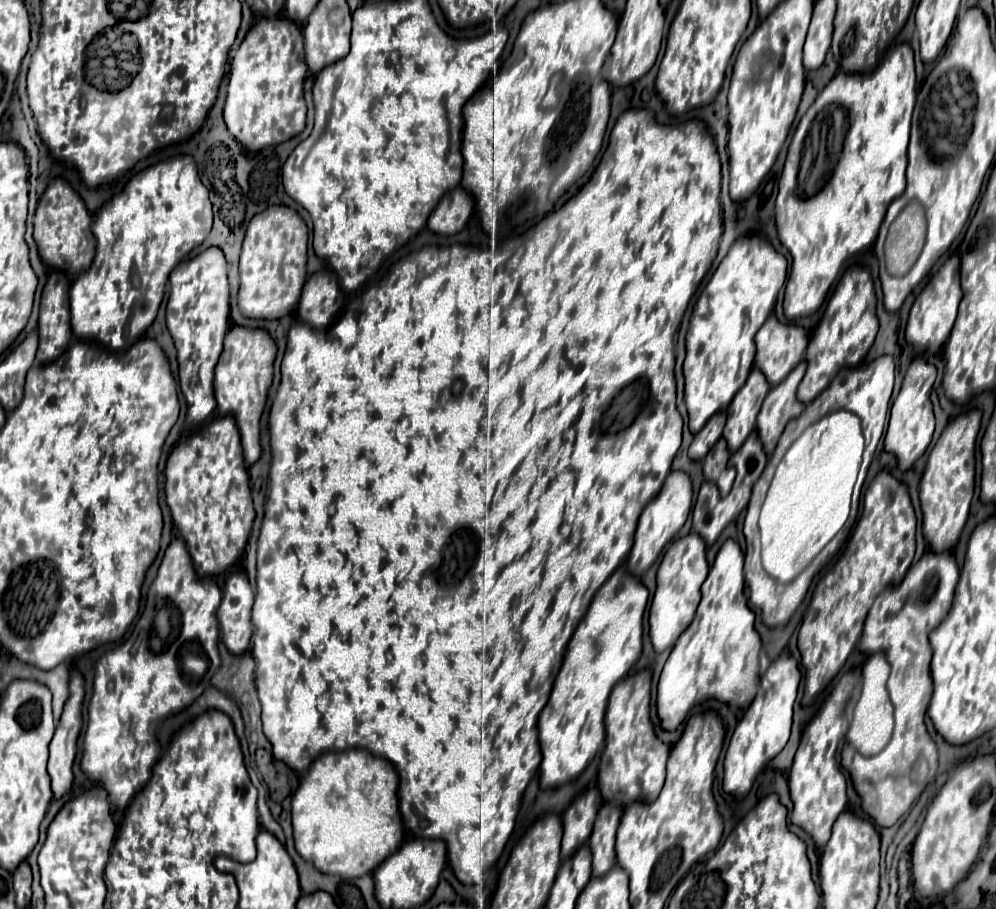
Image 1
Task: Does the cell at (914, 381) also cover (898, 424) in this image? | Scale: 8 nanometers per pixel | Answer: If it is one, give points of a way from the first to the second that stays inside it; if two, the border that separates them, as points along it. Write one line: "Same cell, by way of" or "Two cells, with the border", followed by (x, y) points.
Same cell, by way of (902, 402)

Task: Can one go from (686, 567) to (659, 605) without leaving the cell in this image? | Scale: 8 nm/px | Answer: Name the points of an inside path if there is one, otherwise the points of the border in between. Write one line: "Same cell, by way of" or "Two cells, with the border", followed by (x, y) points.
Same cell, by way of (677, 588)

